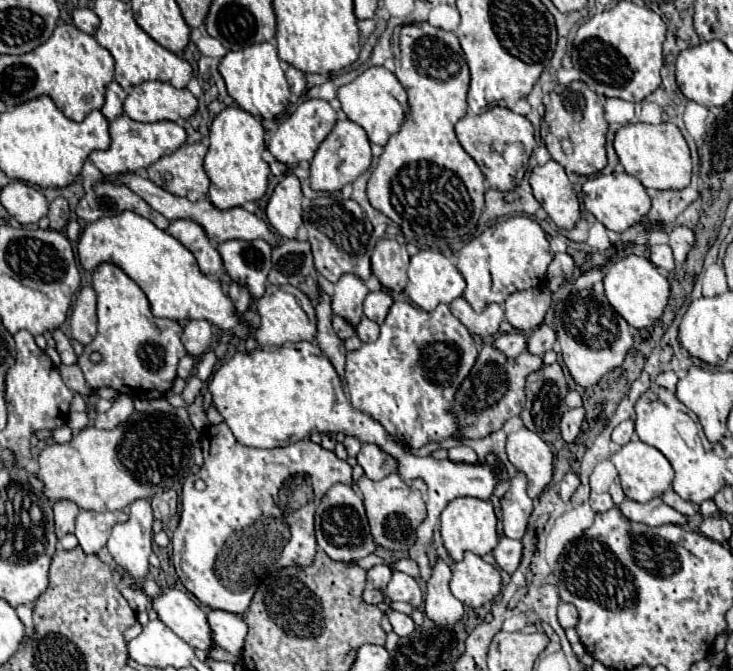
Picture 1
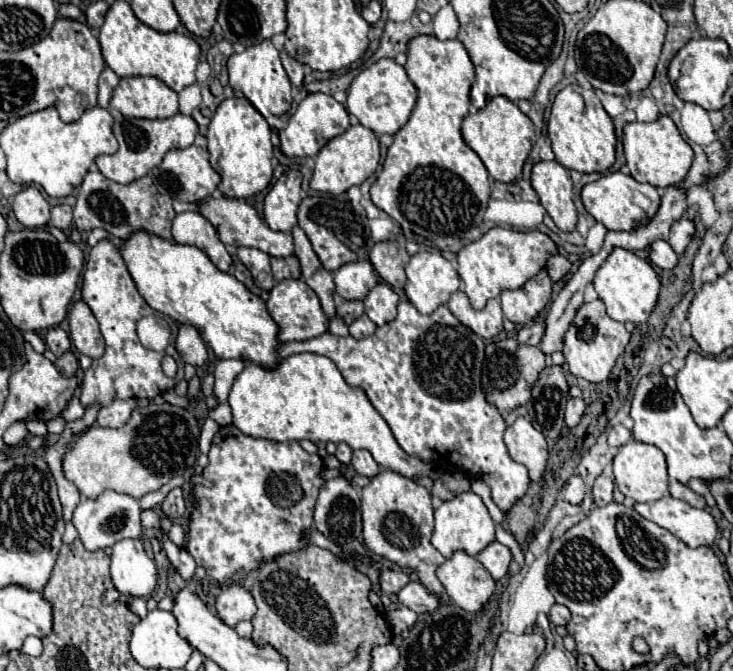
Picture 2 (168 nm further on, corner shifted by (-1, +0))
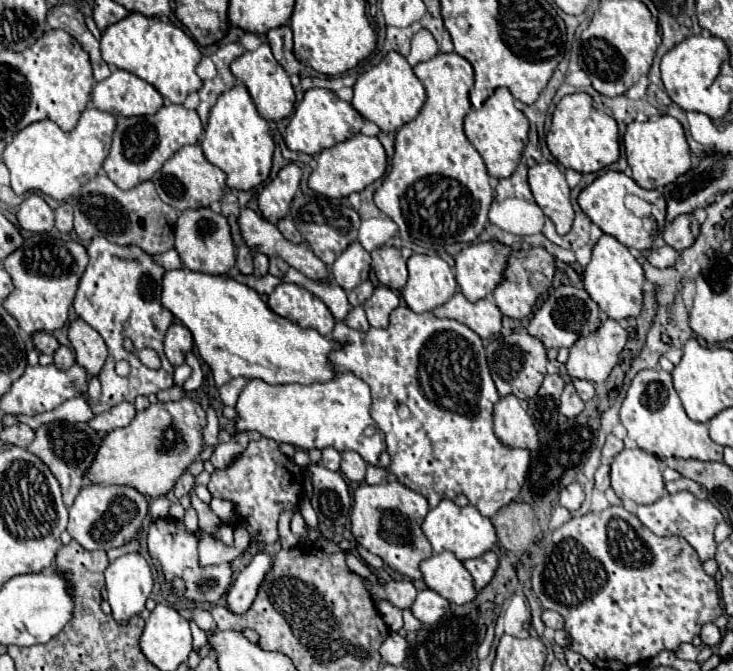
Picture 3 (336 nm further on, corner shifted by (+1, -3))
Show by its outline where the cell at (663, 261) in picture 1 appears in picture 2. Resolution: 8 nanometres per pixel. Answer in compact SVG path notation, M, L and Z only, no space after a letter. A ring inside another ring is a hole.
M657 240L655 244L651 244L649 260L663 270L671 270L677 266L677 254L665 240Z

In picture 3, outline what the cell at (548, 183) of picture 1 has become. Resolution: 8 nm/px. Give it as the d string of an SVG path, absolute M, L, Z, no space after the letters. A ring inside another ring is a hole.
M537 163L529 169L529 185L535 203L555 223L557 233L569 233L573 223L573 207L565 173L555 163Z

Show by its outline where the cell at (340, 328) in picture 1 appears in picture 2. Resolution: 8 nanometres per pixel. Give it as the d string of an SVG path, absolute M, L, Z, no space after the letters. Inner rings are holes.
M337 296L337 314L345 320L345 324L351 324L355 318L363 314L363 302L361 300L343 300Z

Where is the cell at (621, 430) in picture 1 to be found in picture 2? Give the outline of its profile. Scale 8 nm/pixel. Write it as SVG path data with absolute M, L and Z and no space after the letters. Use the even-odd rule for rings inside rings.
M617 424L617 426L611 428L611 432L609 432L609 446L611 446L611 448L619 448L619 446L627 444L629 440L635 439L623 424Z

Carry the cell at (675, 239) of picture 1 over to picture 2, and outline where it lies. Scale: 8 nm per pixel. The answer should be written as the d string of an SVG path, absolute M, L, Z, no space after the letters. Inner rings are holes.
M679 218L677 222L673 222L673 226L671 226L671 238L669 238L671 248L673 248L677 254L683 254L683 250L687 248L687 244L689 244L691 238L693 238L693 232L695 232L693 220L689 220L689 218Z

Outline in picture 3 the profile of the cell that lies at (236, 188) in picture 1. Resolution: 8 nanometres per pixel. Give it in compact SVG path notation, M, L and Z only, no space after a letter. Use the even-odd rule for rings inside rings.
M243 85L223 93L211 109L205 129L205 141L201 143L207 161L227 173L227 187L235 191L249 191L259 187L271 171L273 137L267 121L257 113L249 91Z

